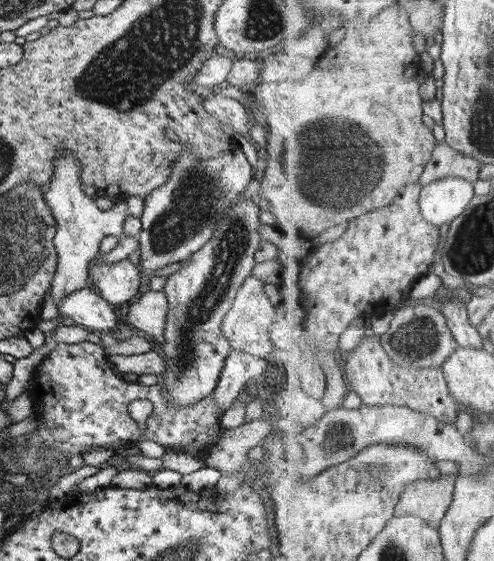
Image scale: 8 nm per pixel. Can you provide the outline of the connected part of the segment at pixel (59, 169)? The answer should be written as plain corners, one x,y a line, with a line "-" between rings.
62,152
55,160
51,181
43,192
43,199
56,223
52,242
57,252
57,265
50,284
56,306
62,297
87,286
87,264
97,256
100,240
108,235
120,236
124,218
128,215
139,218
143,207
143,200
139,196
129,196
126,200
116,202
112,210
100,211
94,204
94,198
84,193
84,186
79,182
78,161
71,152

